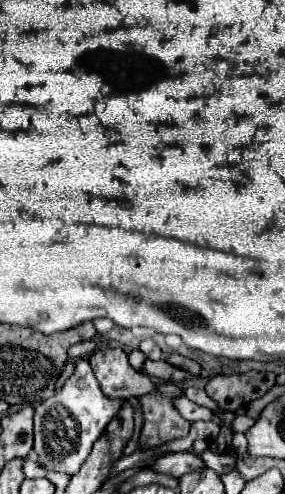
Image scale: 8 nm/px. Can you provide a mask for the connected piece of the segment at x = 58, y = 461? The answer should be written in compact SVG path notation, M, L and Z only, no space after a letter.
M86 359L76 361L74 375L50 399L36 405L34 411L34 453L36 461L56 473L74 475L86 461L92 445L102 437L106 425L118 415L124 399L110 399L102 393Z

